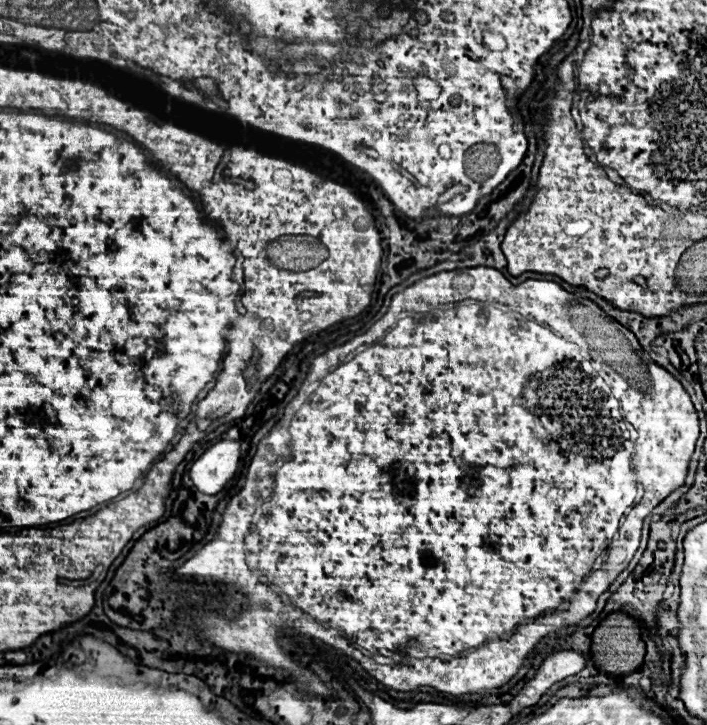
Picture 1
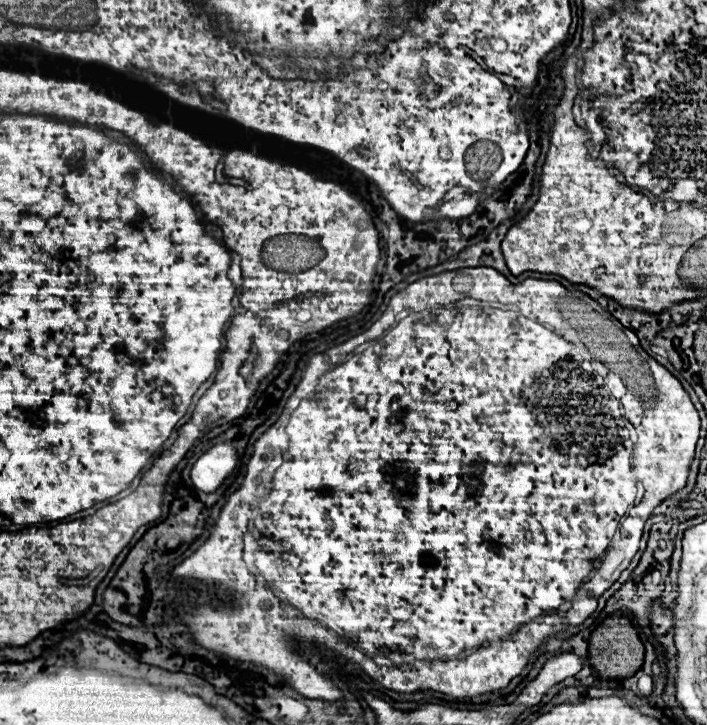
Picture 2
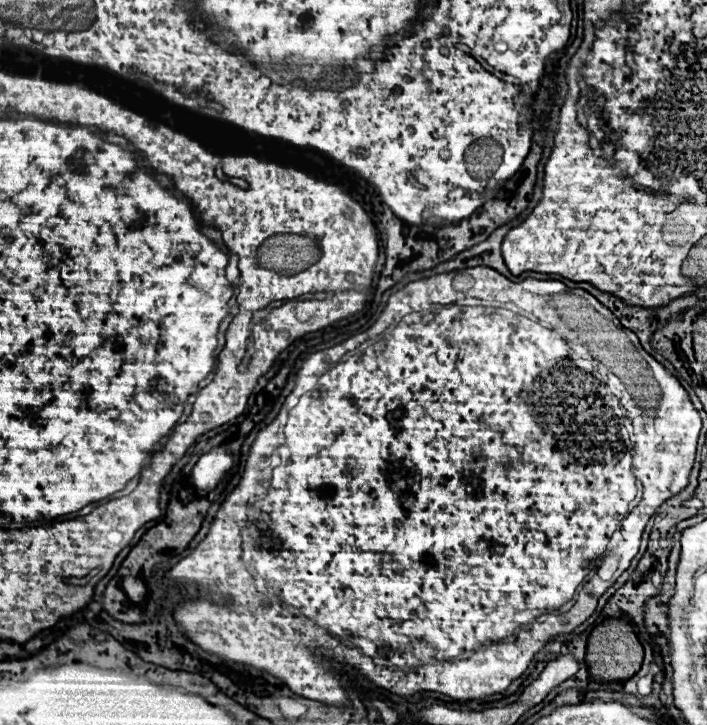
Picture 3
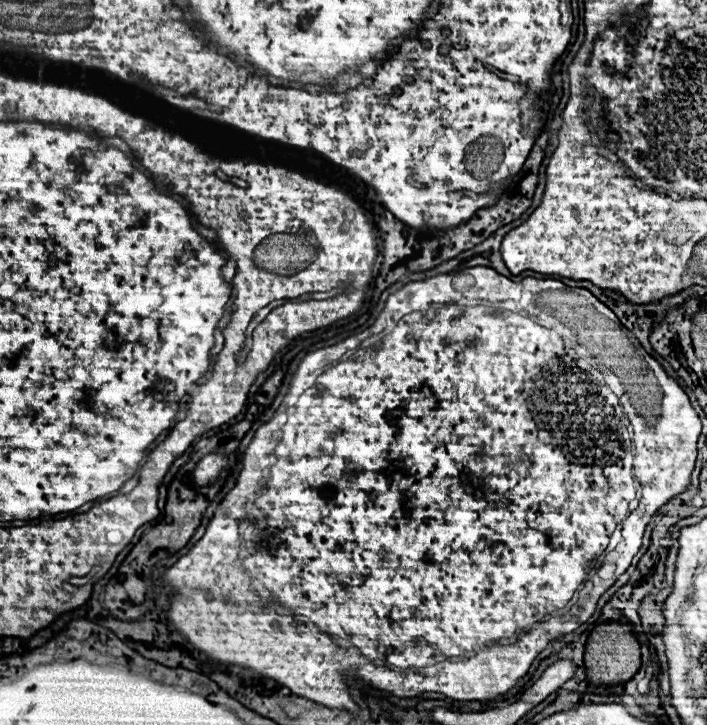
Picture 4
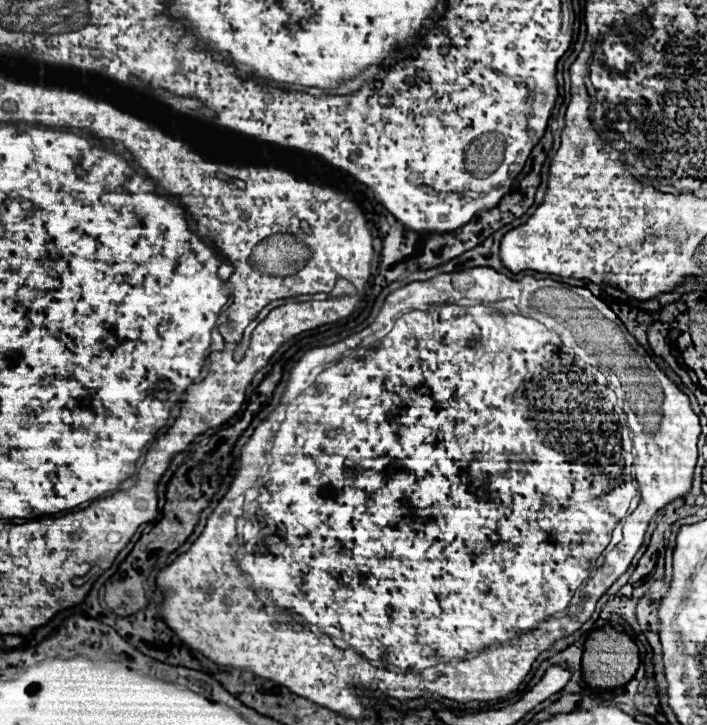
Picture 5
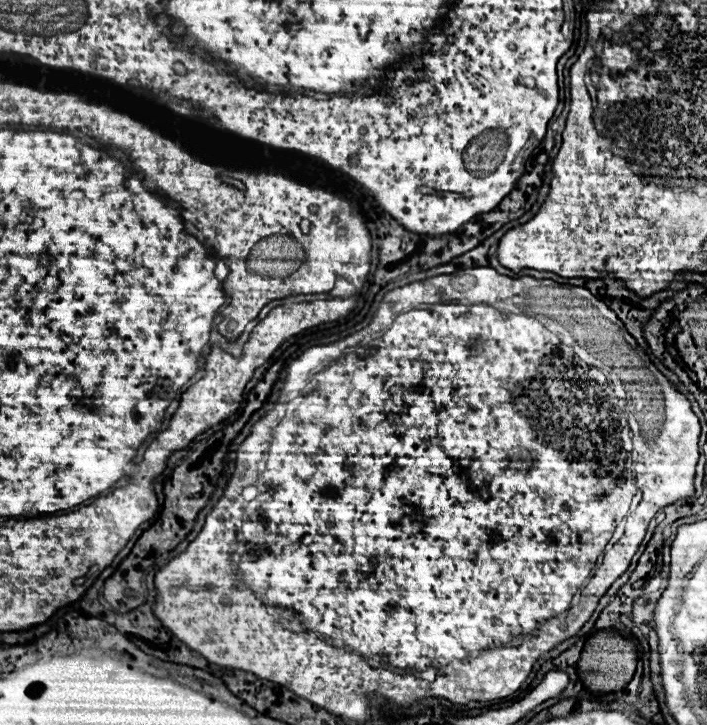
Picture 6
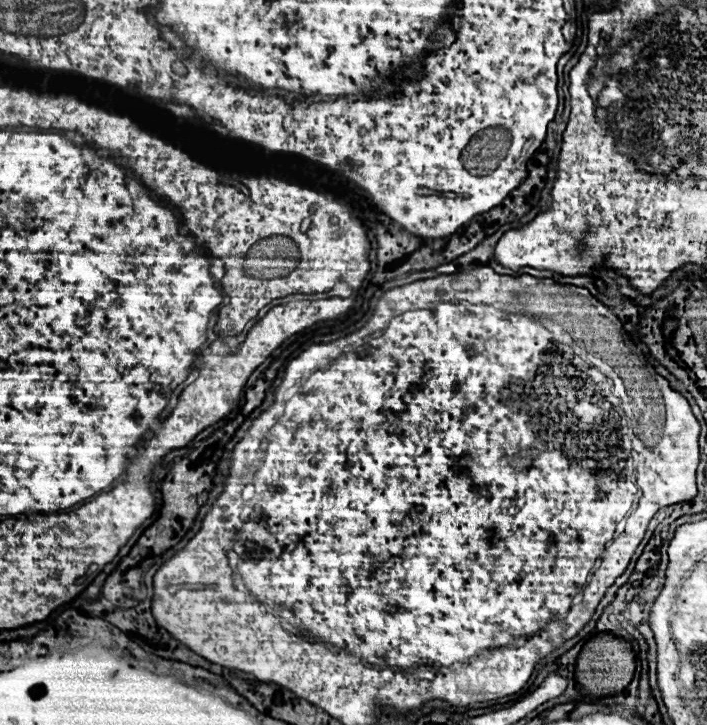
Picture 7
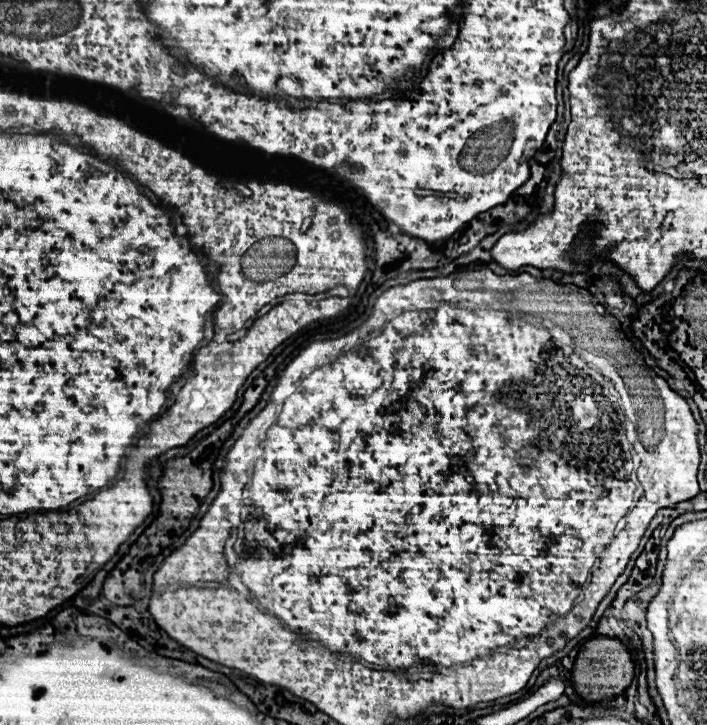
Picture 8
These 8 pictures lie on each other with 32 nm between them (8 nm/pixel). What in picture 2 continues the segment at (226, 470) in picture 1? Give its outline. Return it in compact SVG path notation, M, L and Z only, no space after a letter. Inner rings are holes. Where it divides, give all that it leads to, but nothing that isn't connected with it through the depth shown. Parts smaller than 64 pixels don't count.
M222 442L204 452L192 466L192 482L198 490L212 494L226 478L235 474L238 468L239 452L234 442Z

